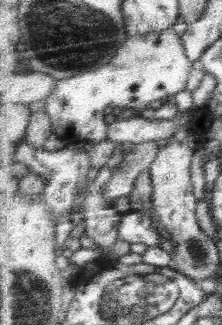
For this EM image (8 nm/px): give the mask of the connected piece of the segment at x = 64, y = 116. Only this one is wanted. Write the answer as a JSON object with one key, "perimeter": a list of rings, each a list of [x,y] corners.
{"perimeter":[[[174,29],[164,32],[152,32],[148,35],[130,36],[124,47],[119,49],[114,60],[106,65],[74,73],[66,79],[59,80],[55,92],[48,97],[48,120],[60,138],[80,139],[84,141],[103,142],[109,139],[109,124],[106,122],[106,109],[113,106],[116,111],[123,109],[138,108],[144,111],[148,105],[162,101],[171,100],[176,93],[187,89],[190,76],[192,75],[194,63],[187,56],[186,45],[183,36]]]}

